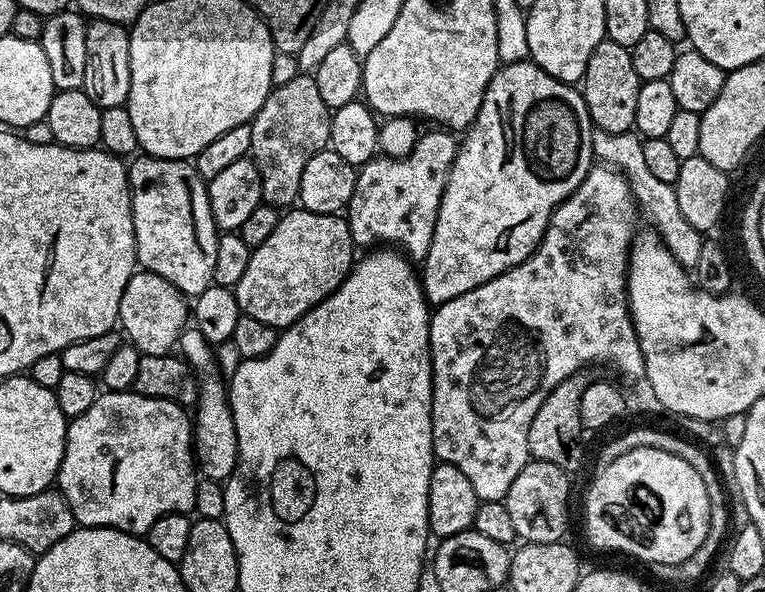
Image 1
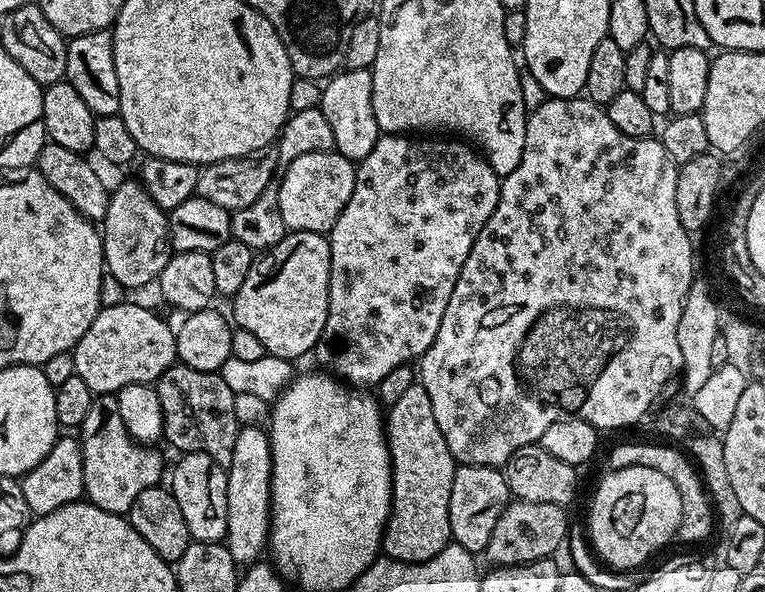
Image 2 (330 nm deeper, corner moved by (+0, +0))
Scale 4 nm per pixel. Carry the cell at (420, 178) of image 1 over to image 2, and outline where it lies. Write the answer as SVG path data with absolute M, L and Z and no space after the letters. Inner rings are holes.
M382 134L376 139L374 150L370 150L370 154L366 154L366 158L356 164L354 194L350 194L350 202L346 202L342 214L338 214L334 222L332 231L327 233L330 246L330 286L326 326L320 339L322 347L319 352L321 351L321 362L332 364L331 371L341 381L352 386L379 386L382 378L386 378L386 374L390 374L394 366L412 364L423 356L438 334L438 326L442 322L442 314L446 314L446 302L450 302L450 294L454 294L458 274L462 274L462 266L482 226L486 226L490 214L494 214L494 206L498 206L500 182L501 177L497 176L475 147L456 138L417 138L412 134Z

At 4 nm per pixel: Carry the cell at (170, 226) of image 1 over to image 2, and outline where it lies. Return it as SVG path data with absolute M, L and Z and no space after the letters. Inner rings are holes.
M127 178L118 188L109 193L106 214L100 224L105 271L121 282L126 290L140 288L152 283L159 277L168 261L168 217L165 209L160 208L144 190L140 181Z

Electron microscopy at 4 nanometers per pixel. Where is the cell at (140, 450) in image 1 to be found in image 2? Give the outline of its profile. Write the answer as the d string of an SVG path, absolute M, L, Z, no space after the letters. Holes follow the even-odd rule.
M100 394L86 414L86 422L78 429L78 439L82 446L82 466L84 467L84 495L87 503L107 512L127 514L134 498L142 490L155 488L161 483L164 460L155 447L140 444L126 430L122 414L118 414L115 395Z

